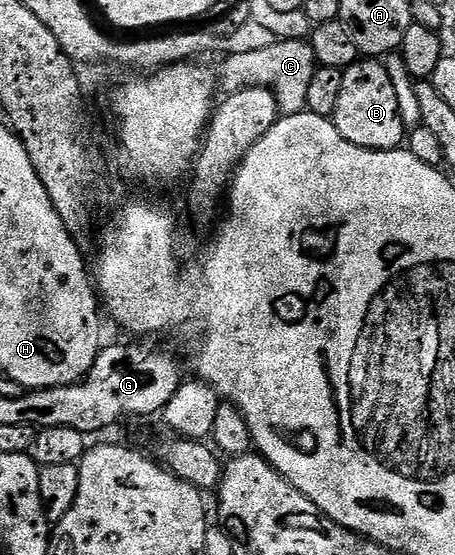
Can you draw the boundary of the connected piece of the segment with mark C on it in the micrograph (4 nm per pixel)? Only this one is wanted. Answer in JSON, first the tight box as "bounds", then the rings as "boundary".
{"bounds":[224,40,319,117],"boundary":[[[282,40],[267,50],[228,55],[224,62],[224,93],[233,95],[243,89],[268,88],[284,117],[298,117],[308,109],[311,86],[319,67],[310,41]]]}

